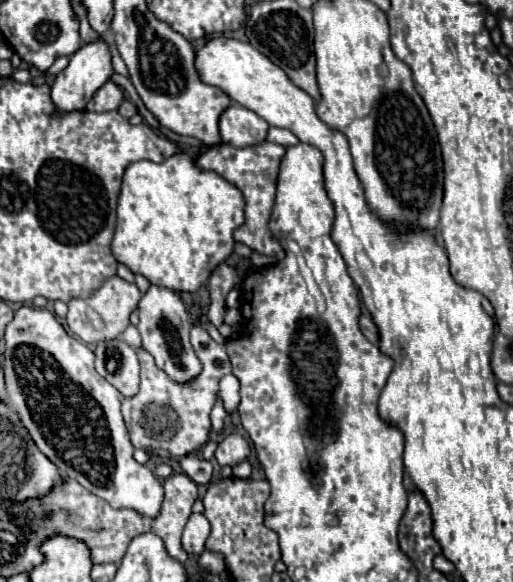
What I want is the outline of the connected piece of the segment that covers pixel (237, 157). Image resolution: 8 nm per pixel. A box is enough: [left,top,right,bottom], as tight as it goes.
[196,141,284,259]

